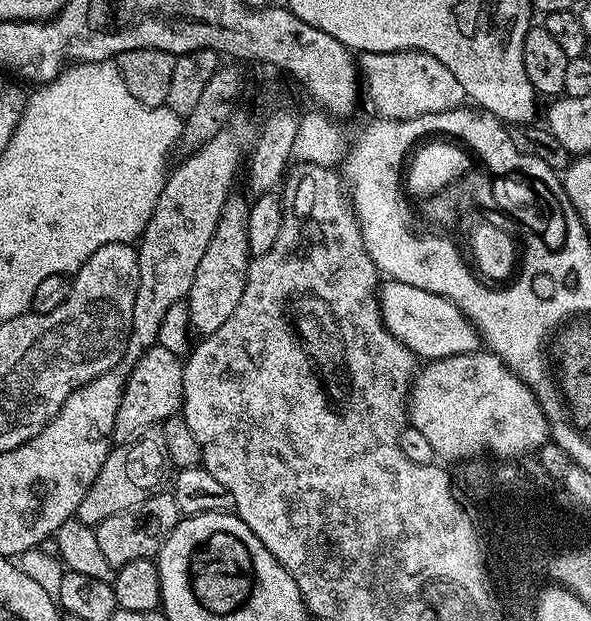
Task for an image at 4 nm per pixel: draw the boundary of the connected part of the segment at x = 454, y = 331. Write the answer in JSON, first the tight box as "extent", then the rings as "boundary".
{"extent":[378,280,482,361],"boundary":[[[388,280],[379,285],[378,299],[380,317],[384,319],[384,325],[390,330],[392,337],[405,344],[421,361],[441,360],[447,356],[470,354],[481,347],[482,341],[476,325],[465,316],[463,310],[455,302],[448,300],[445,296],[439,296],[430,290],[418,290],[418,286],[410,286],[406,282]]]}

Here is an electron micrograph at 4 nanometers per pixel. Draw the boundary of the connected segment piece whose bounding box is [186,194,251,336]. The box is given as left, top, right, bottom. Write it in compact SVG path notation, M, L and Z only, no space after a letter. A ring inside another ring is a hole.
M236 194L229 196L218 218L214 237L206 246L206 252L198 264L198 269L195 270L194 281L186 297L191 329L195 333L197 331L200 336L213 333L228 320L233 310L236 309L246 284L246 273L251 257L246 238L249 201L239 200L237 196Z

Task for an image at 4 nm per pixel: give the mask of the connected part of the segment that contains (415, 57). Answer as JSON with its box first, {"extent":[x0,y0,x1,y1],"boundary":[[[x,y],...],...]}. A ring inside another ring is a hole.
{"extent":[358,51,465,120],"boundary":[[[422,51],[364,52],[358,58],[358,70],[375,115],[387,120],[408,120],[428,113],[459,108],[465,94],[458,78],[433,55]]]}

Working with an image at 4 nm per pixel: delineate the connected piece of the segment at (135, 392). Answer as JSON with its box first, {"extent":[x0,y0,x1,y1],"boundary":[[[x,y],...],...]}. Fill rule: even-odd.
{"extent":[112,342,184,444],"boundary":[[[159,342],[153,348],[144,351],[140,361],[133,366],[131,374],[128,375],[122,400],[114,418],[112,439],[116,444],[127,444],[137,439],[143,433],[140,432],[143,428],[148,428],[151,424],[163,425],[165,420],[169,420],[181,411],[184,402],[183,373],[184,366],[181,357],[163,348]]]}

